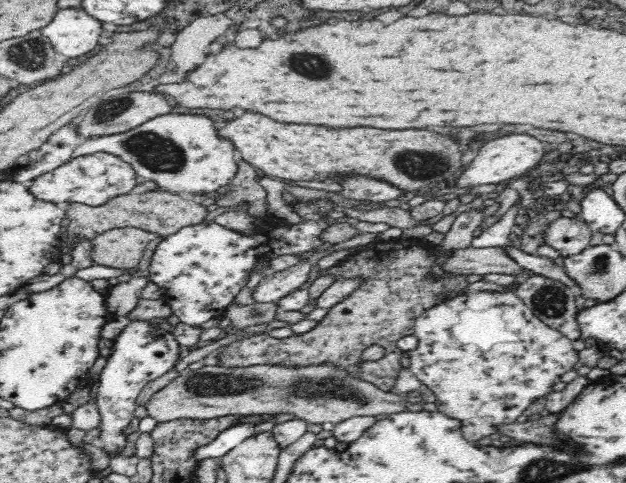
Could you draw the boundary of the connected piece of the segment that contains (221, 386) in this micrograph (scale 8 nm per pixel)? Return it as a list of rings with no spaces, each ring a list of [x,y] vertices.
[[[331,364],[288,368],[286,366],[248,366],[220,368],[202,366],[197,370],[186,367],[145,403],[148,416],[157,422],[181,418],[219,419],[228,415],[263,415],[291,412],[312,424],[338,424],[356,416],[391,415],[406,410],[399,392],[380,390],[374,384],[352,378],[345,370]]]

